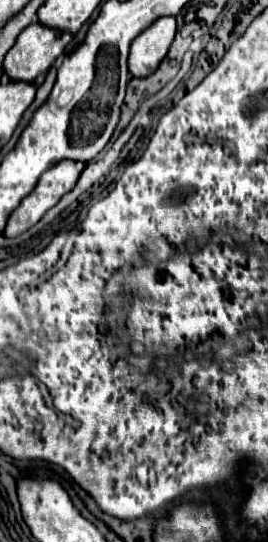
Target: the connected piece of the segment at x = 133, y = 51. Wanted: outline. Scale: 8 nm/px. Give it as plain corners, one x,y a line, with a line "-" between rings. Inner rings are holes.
174,16
158,18
150,28
146,28
130,46
128,68
132,76
146,78
150,76
166,56
176,34

